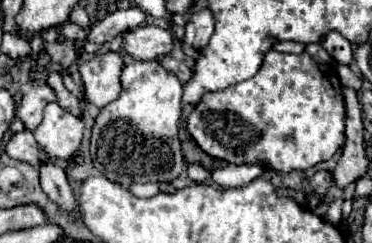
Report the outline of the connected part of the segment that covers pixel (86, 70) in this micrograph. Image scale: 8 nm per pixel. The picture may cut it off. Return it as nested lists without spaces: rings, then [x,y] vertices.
[[[115,52],[97,54],[89,62],[81,62],[79,72],[87,100],[97,108],[105,108],[109,102],[113,102],[121,92],[121,70],[123,62],[121,56]]]

